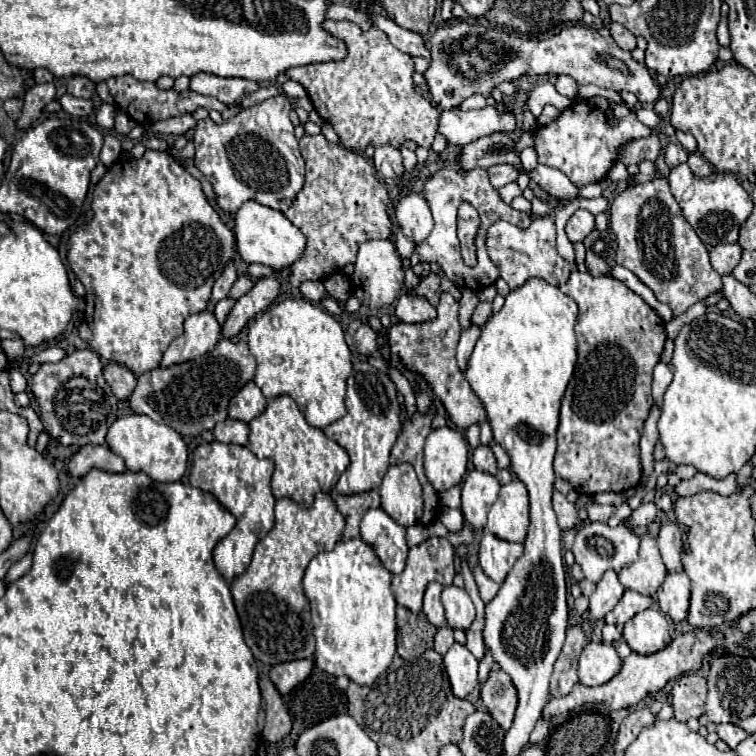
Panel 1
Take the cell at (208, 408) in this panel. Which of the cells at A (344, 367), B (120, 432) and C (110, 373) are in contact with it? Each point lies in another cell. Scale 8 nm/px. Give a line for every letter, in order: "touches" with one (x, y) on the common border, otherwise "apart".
A: touches (253, 357)
B: touches (159, 422)
C: touches (133, 390)

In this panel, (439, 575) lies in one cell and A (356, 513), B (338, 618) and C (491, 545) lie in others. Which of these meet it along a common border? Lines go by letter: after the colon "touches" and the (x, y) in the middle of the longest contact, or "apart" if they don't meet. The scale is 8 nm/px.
A: apart
B: touches (391, 592)
C: apart

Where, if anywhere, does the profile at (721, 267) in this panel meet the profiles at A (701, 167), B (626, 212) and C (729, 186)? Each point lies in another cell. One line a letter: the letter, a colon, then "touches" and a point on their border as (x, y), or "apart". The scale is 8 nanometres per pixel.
A: apart
B: touches (712, 265)
C: touches (723, 242)

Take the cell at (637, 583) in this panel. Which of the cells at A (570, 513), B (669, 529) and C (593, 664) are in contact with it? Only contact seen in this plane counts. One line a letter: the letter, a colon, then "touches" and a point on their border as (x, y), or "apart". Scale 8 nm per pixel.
A: apart
B: touches (660, 555)
C: apart

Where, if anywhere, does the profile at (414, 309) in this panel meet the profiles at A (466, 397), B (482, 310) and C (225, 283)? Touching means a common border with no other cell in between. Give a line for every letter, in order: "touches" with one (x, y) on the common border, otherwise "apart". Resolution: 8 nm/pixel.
A: touches (420, 322)
B: apart
C: apart

